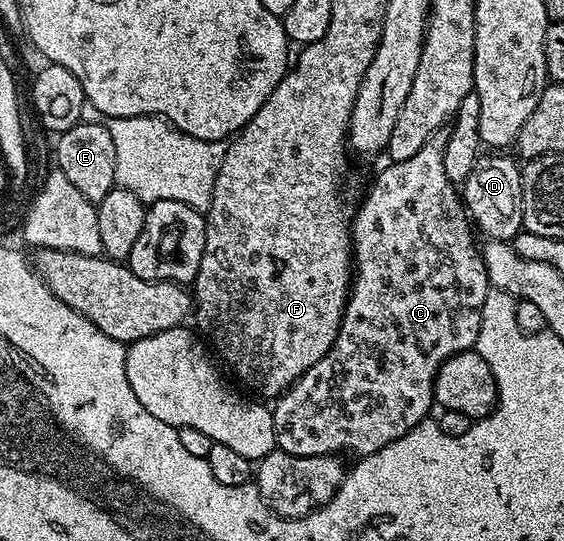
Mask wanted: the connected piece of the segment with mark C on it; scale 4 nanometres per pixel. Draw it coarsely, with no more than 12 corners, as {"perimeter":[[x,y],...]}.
{"perimeter":[[449,128],[352,217],[324,359],[288,455],[367,457],[435,408],[491,291]]}

